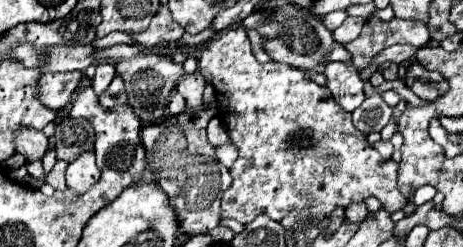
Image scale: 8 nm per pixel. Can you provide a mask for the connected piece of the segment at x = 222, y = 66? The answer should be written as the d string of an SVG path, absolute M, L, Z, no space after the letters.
M229 27L219 31L211 43L201 49L199 73L211 77L211 85L217 93L217 111L225 123L231 143L239 149L239 157L229 169L233 185L221 197L221 215L237 219L239 223L253 221L255 215L265 213L267 217L281 221L287 211L311 207L311 215L321 219L331 215L335 207L347 207L353 201L377 197L383 209L395 213L409 203L397 187L397 163L381 163L381 155L367 143L367 135L351 123L351 113L337 107L329 89L317 85L299 69L283 63L261 65L253 51L243 27Z

